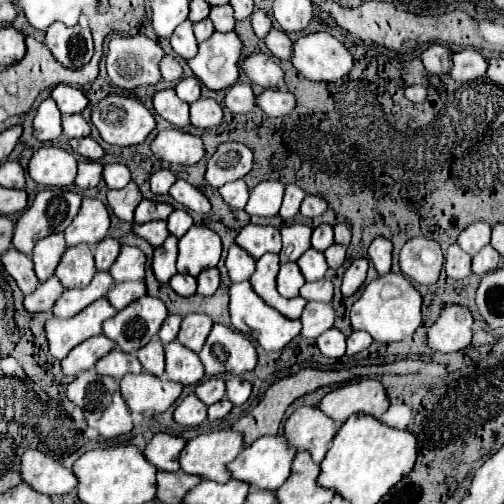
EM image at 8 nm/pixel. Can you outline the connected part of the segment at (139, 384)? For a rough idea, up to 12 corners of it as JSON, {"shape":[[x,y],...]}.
{"shape":[[126,374],[120,392],[130,412],[162,414],[178,382]]}

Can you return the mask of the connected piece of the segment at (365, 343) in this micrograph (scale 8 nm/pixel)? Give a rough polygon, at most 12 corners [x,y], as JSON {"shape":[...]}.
{"shape":[[352,332],[346,338],[346,356],[366,350],[370,334]]}

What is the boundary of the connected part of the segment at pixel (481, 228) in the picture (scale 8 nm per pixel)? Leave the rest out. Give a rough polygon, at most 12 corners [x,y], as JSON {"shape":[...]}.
{"shape":[[476,222],[462,230],[458,246],[470,256],[490,242],[490,226]]}

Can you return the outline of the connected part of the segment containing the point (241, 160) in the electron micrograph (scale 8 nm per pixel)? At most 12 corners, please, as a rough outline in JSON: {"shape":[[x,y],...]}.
{"shape":[[238,142],[220,144],[204,172],[220,188],[252,170],[252,150]]}

